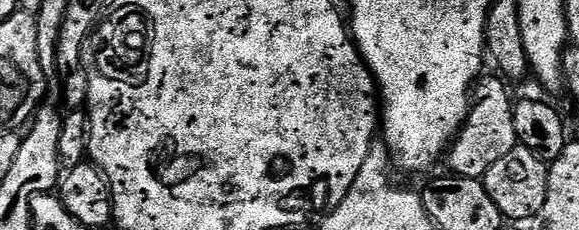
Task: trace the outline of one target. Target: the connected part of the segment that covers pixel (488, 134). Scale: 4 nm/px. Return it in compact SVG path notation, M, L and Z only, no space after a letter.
M485 76L476 83L469 119L465 121L464 128L453 139L447 151L447 163L449 162L453 169L450 171L456 177L484 179L491 164L495 164L495 160L503 160L503 156L507 156L507 152L511 152L518 145L513 119L515 98L509 95L510 87L500 77L497 78Z

